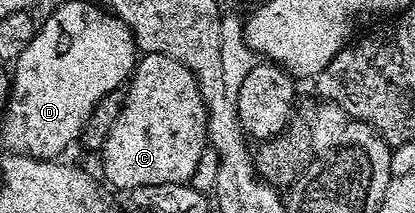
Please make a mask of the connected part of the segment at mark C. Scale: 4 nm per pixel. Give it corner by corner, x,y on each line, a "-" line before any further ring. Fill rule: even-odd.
143,54
126,92
121,116
101,151
104,176
123,192
145,184
190,183
203,150
209,146
207,113
193,72
169,56

